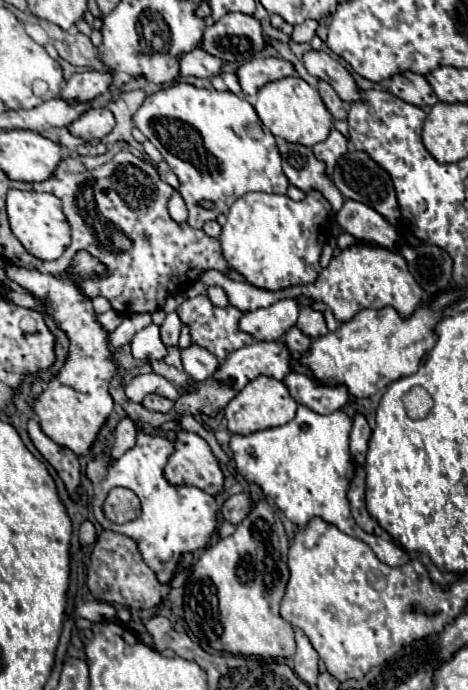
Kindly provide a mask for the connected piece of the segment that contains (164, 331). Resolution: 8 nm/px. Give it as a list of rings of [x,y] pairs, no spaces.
[[[167,313],[163,325],[161,325],[161,339],[167,347],[175,347],[181,333],[181,319],[177,313]]]

